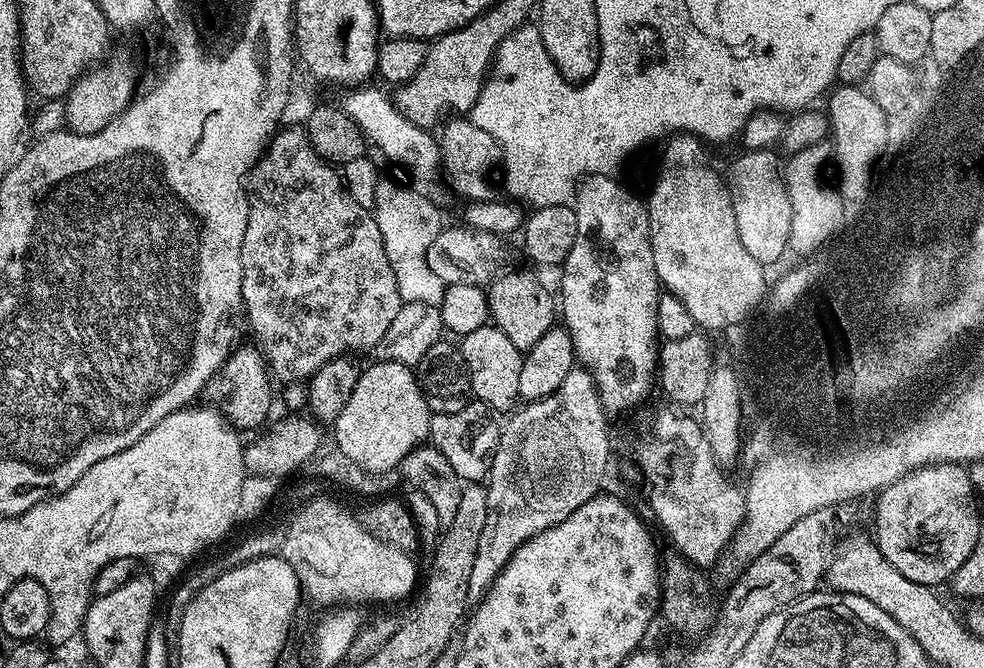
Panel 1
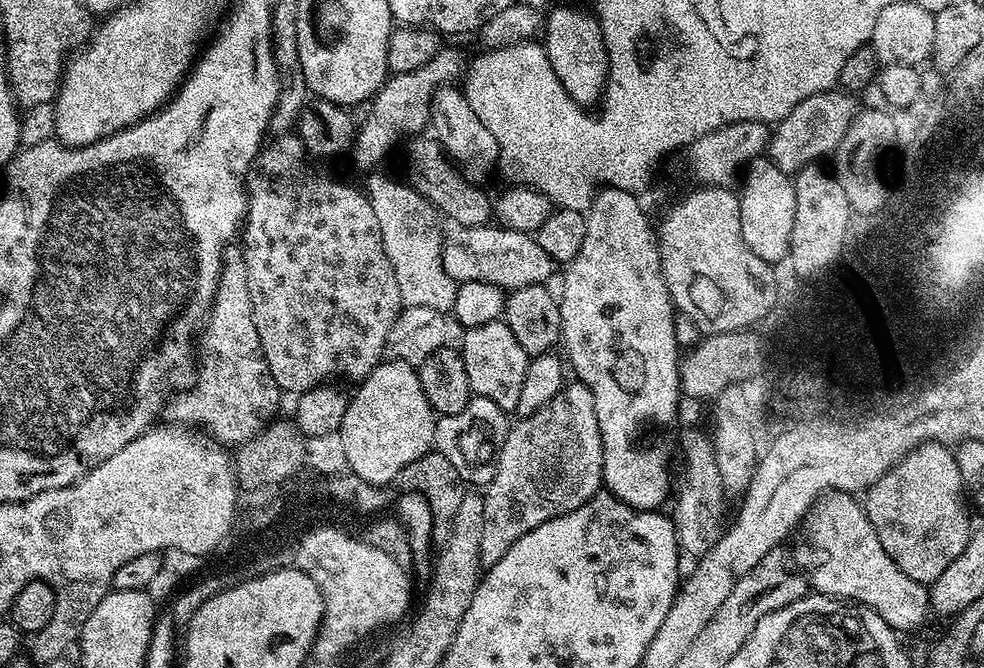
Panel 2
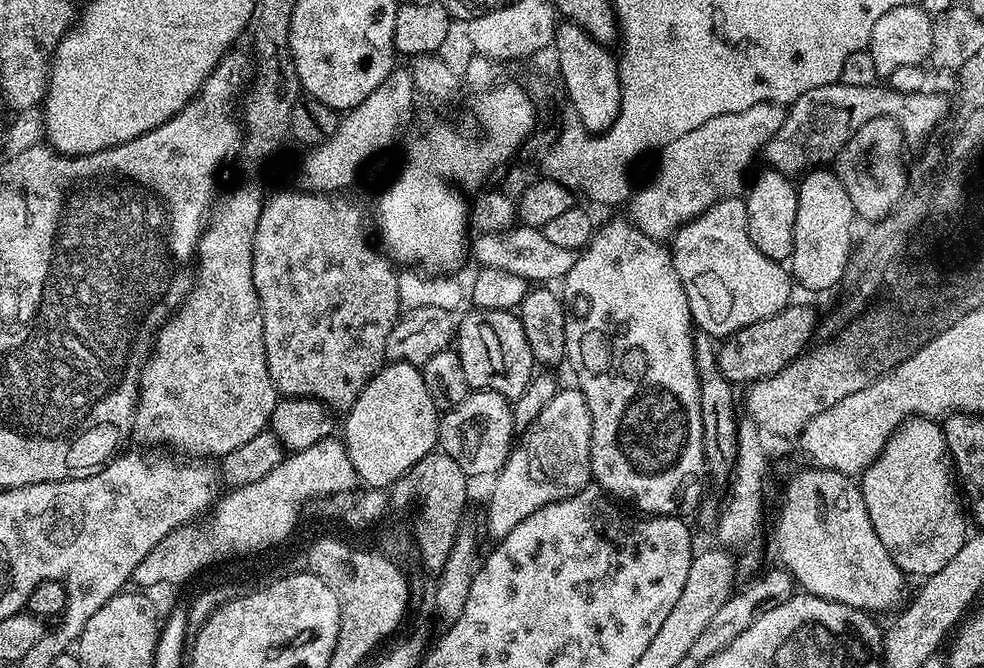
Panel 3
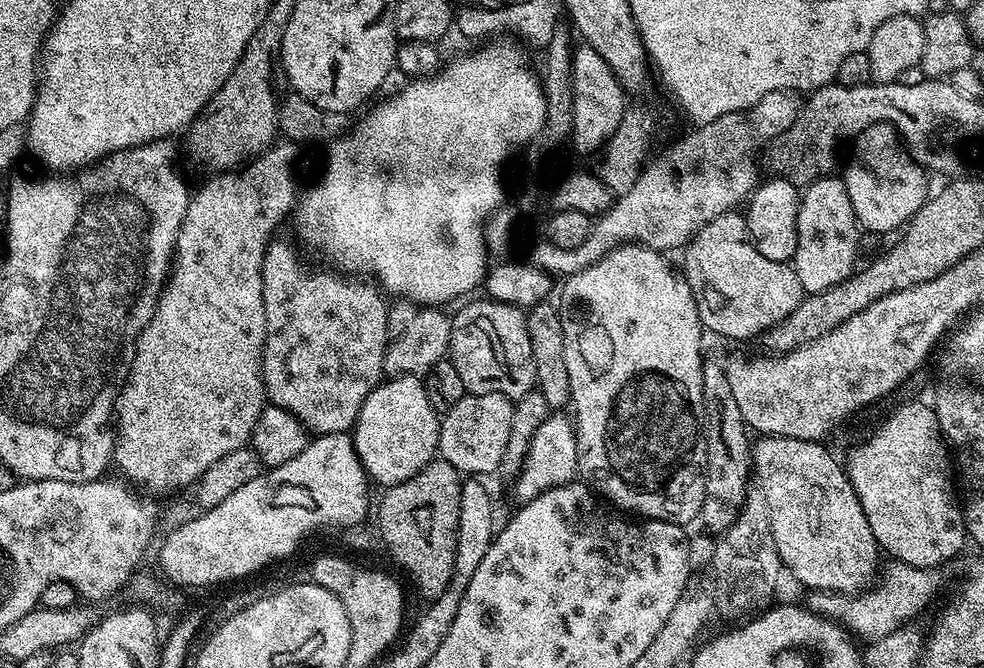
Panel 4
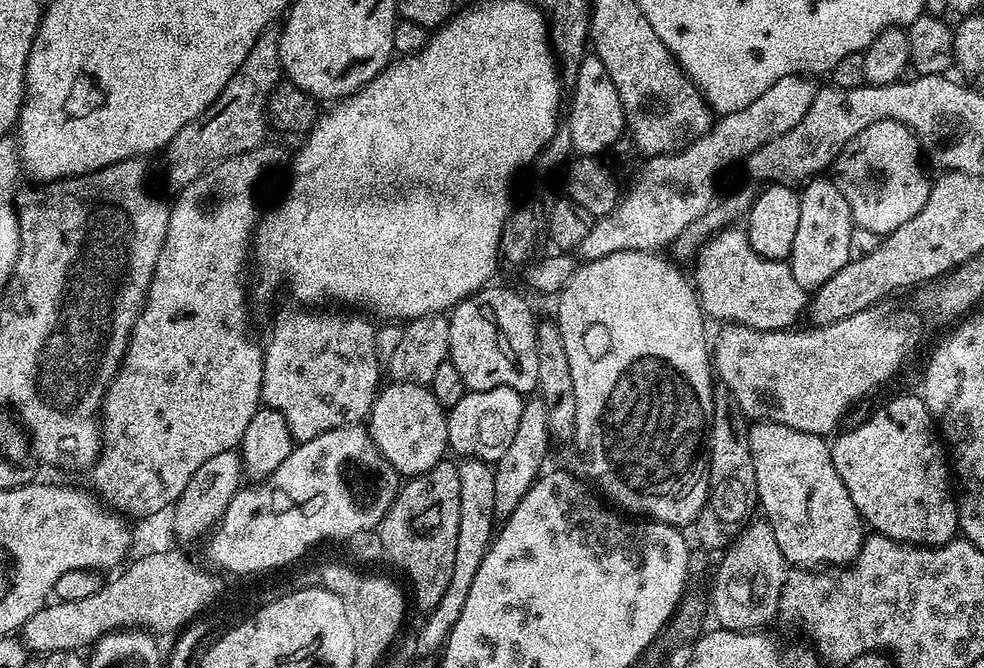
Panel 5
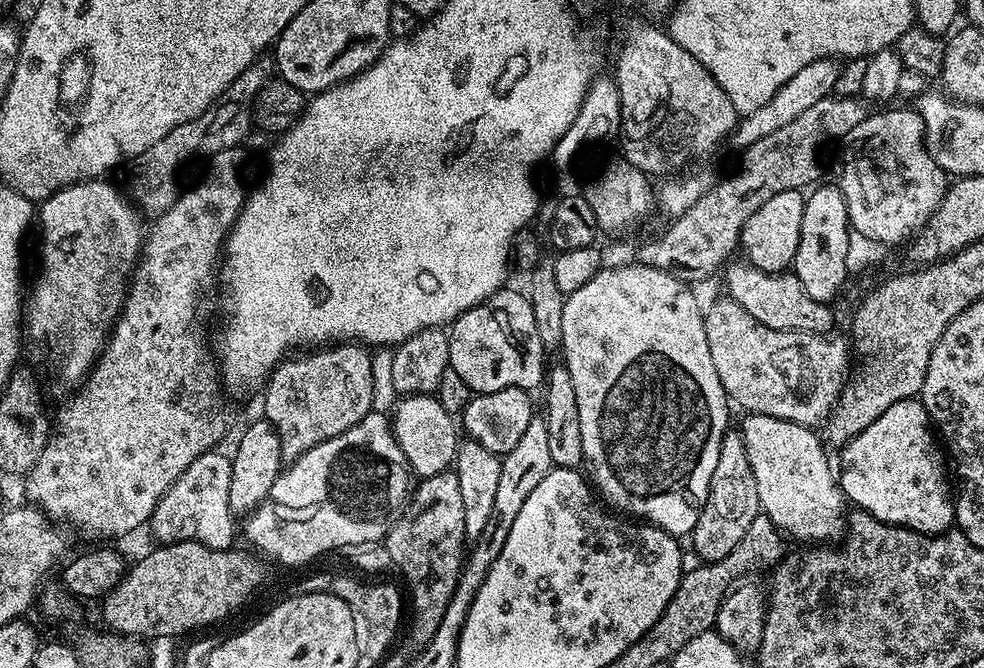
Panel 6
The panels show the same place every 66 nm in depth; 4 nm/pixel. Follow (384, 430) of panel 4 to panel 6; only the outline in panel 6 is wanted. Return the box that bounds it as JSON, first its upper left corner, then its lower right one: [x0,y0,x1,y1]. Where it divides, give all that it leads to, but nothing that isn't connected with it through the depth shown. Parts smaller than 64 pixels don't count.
[390,395,458,477]

